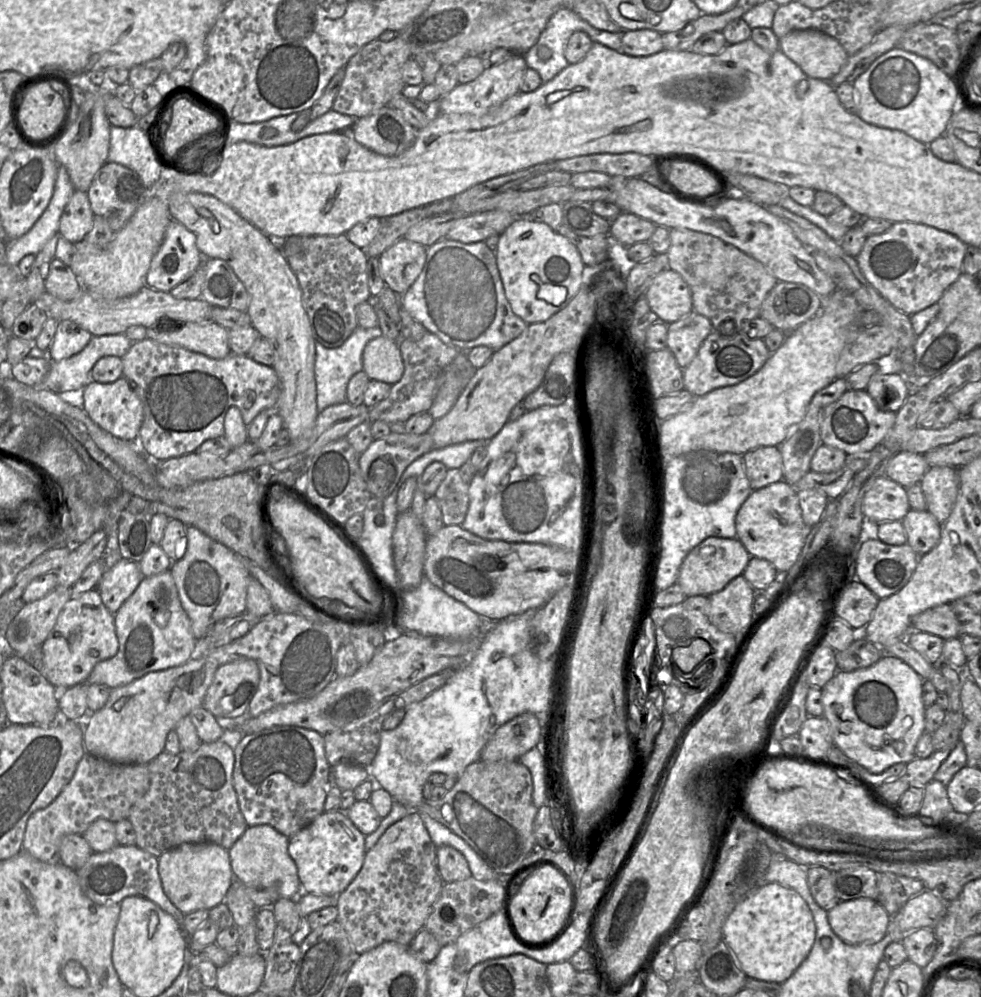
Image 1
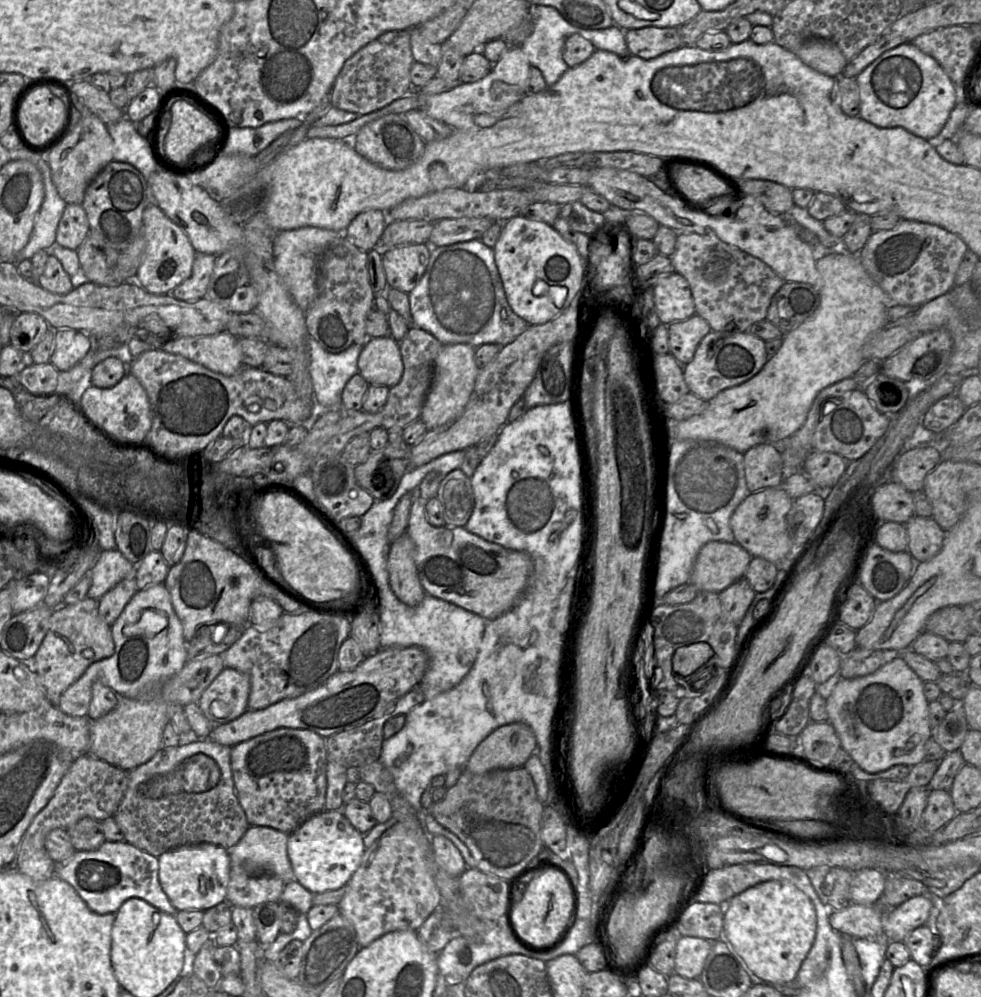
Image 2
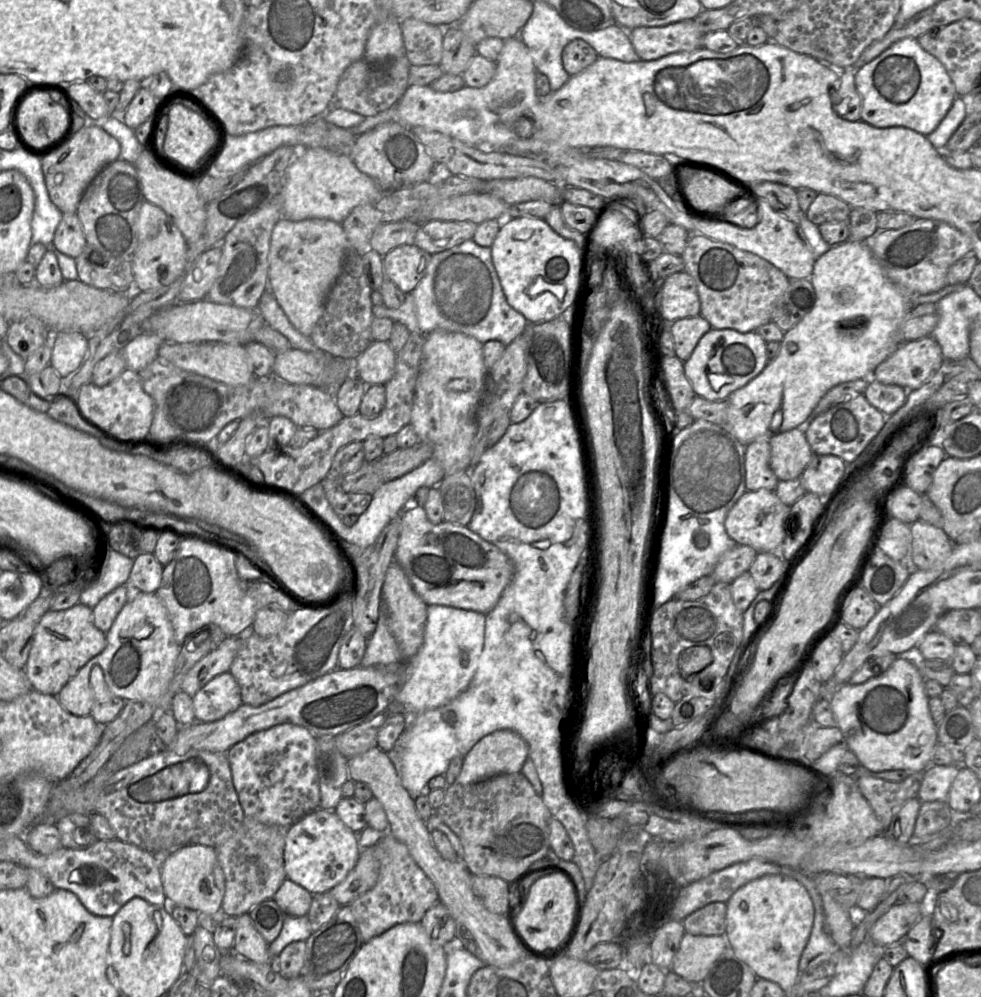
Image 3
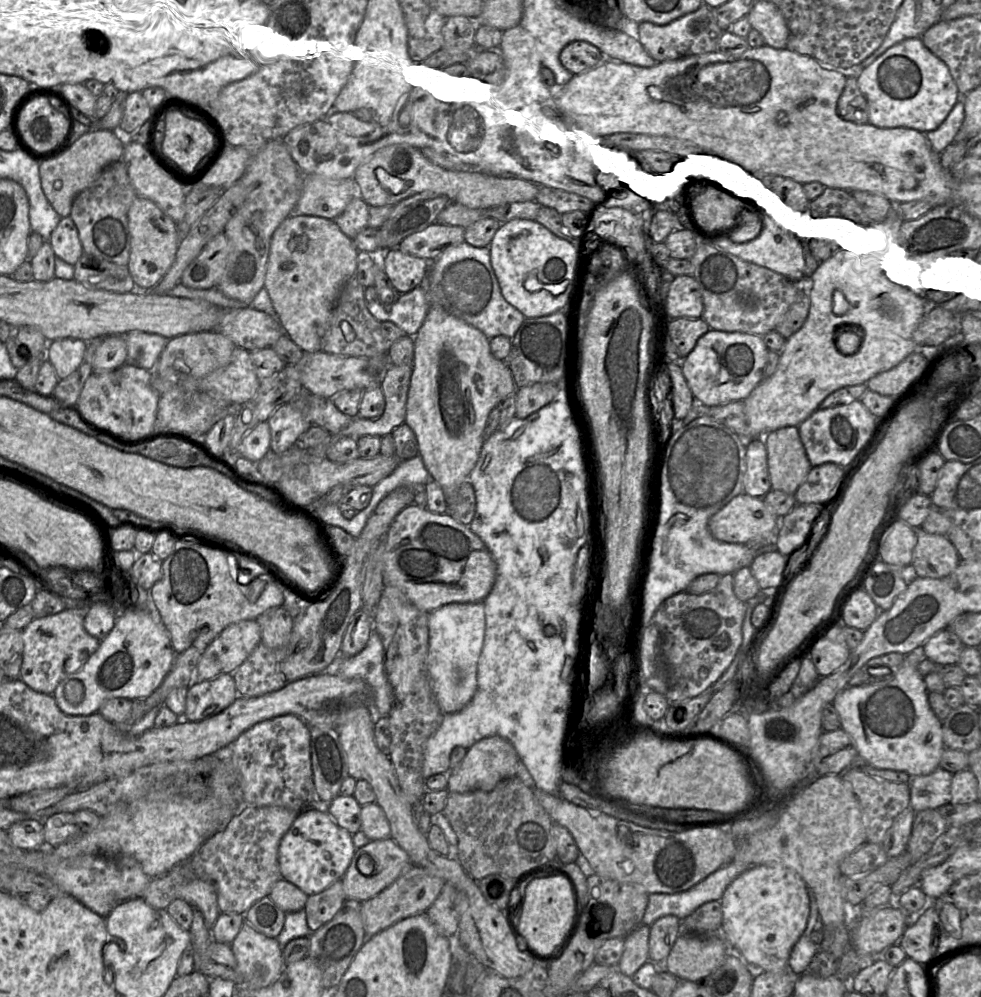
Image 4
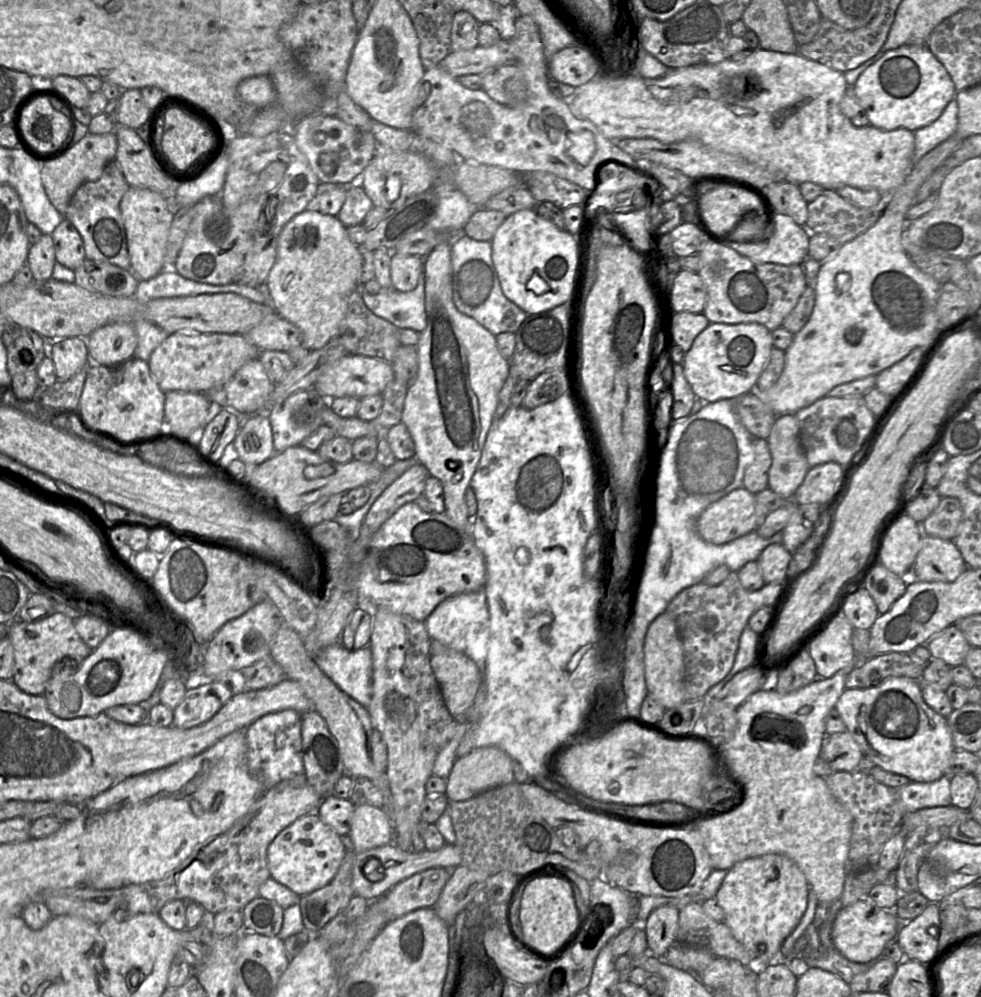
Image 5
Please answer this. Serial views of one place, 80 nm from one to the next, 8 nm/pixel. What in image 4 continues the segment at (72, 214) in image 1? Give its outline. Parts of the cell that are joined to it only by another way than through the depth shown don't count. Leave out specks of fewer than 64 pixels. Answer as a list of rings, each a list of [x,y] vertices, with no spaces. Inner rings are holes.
[[[69,216],[60,219],[49,243],[56,257],[73,266],[84,253],[77,227]]]

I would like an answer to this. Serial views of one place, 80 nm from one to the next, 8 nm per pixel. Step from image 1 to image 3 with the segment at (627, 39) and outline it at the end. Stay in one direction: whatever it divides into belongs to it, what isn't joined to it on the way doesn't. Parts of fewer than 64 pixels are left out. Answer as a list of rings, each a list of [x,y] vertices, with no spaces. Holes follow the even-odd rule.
[[[694,19],[665,26],[637,27],[628,31],[640,60],[651,61],[665,55],[704,48],[703,34]]]

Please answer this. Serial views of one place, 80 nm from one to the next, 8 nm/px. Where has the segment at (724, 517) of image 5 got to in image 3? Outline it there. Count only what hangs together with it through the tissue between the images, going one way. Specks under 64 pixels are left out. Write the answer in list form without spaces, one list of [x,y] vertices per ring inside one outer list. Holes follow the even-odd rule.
[[[746,491],[727,513],[725,530],[737,544],[750,546],[758,553],[777,552],[786,537],[785,520],[789,509],[774,491]]]

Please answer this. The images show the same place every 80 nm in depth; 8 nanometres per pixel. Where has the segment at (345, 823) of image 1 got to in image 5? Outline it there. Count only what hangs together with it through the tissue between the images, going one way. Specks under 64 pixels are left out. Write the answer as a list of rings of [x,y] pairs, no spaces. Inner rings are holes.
[[[316,810],[297,818],[274,838],[268,847],[267,864],[271,878],[304,896],[332,881],[345,854],[340,835],[320,819]]]

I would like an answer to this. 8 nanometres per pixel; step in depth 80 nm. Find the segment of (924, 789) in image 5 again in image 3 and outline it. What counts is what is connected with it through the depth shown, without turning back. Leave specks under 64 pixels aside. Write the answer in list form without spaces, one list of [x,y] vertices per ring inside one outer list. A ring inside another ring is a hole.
[[[959,764],[949,766],[930,765],[923,772],[917,798],[923,802],[943,801],[948,803],[951,785],[957,776]]]

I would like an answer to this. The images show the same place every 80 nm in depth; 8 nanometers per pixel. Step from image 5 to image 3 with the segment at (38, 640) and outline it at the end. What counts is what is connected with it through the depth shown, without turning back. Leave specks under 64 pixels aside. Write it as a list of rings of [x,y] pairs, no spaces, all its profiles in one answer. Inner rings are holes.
[[[77,603],[73,607],[46,612],[36,623],[33,642],[24,667],[32,689],[57,696],[66,683],[106,647],[106,634],[94,625],[93,609]]]

